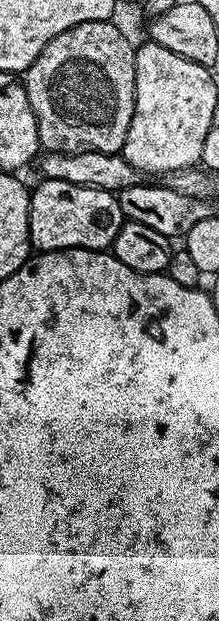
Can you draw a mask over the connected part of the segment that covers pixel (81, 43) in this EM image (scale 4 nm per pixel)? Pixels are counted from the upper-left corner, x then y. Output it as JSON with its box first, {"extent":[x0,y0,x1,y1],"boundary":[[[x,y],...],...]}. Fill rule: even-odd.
{"extent":[25,21,136,153],"boundary":[[[111,21],[81,23],[57,35],[37,55],[25,74],[29,103],[39,124],[39,144],[52,153],[118,153],[129,135],[135,106],[136,46]]]}

